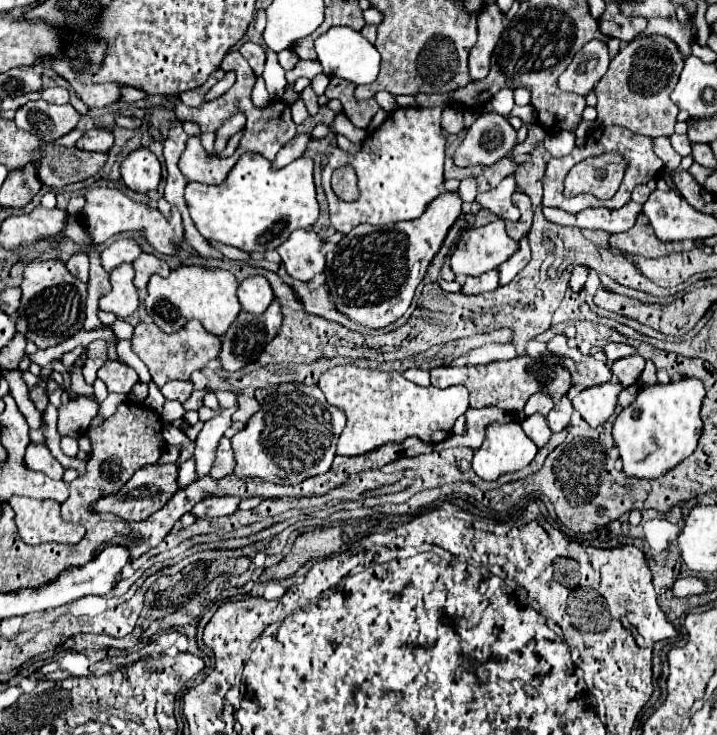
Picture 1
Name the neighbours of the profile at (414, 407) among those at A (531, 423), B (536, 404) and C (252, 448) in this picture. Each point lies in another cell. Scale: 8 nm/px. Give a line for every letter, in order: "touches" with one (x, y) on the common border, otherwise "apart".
A: apart
B: apart
C: touches (340, 408)

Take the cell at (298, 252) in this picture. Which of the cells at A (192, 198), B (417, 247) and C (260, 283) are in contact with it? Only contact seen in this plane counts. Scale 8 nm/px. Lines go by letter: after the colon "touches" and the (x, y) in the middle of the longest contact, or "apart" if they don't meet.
A: touches (291, 233)
B: touches (326, 262)
C: apart

